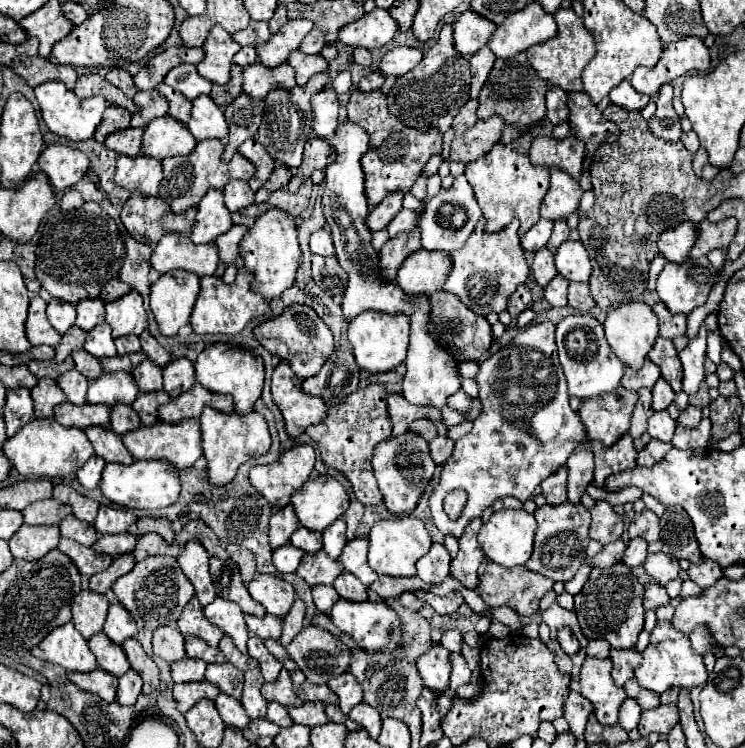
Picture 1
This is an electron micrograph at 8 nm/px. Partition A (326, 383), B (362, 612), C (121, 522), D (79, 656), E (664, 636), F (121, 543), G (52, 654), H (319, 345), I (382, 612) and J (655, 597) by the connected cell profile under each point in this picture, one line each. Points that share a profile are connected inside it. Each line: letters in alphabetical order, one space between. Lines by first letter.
A
B I
C
D G
E
F
H
J

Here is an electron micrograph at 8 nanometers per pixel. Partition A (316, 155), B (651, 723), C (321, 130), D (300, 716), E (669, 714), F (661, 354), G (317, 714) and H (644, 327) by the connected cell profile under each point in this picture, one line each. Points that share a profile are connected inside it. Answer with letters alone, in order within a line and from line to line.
A
B E
C
D G
F
H

